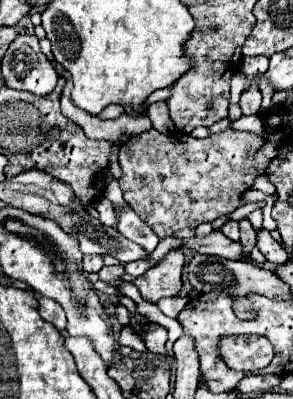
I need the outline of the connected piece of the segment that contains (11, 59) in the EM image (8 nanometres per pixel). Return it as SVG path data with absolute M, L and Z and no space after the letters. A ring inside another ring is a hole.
M18 36L2 60L2 78L8 88L46 96L56 88L58 74L40 52L36 36Z

